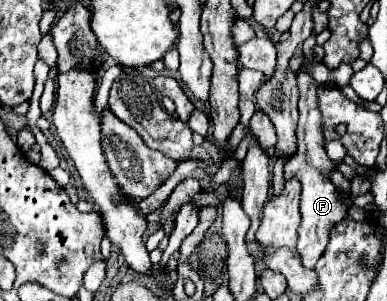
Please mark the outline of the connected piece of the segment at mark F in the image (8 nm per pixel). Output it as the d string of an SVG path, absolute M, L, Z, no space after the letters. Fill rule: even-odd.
M311 34L301 50L303 50L303 66L297 72L297 86L299 86L299 124L297 124L297 154L291 162L285 164L285 178L297 178L301 182L301 226L299 226L299 242L297 242L297 252L303 260L303 266L313 268L315 262L321 258L327 242L329 242L329 230L339 224L341 220L347 218L347 210L351 206L355 197L371 190L371 183L366 178L357 175L351 182L351 192L349 198L343 198L343 192L331 182L331 172L335 170L335 164L329 160L325 152L325 138L323 138L323 114L319 110L319 100L317 100L317 88L319 82L313 80L309 74L309 66L317 62L315 58L315 34Z

